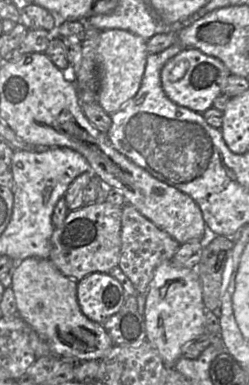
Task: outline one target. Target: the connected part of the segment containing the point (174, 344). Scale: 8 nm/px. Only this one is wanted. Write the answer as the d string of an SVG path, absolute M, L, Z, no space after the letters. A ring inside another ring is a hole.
M171 260L157 266L146 294L144 321L146 341L156 349L165 366L174 367L182 356L183 346L207 333L206 311L196 269L177 267Z

